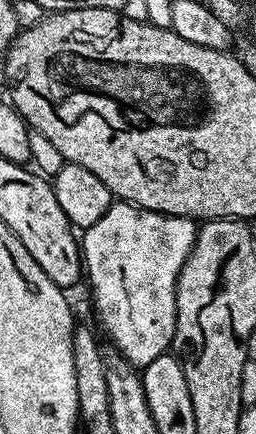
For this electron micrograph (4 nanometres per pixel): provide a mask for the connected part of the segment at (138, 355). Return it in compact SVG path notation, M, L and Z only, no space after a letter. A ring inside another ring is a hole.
M112 202L111 208L81 235L81 258L86 278L91 278L91 295L95 298L95 315L110 342L136 369L149 365L172 346L175 337L175 286L179 270L185 265L195 243L197 223L176 215L146 211L132 203Z

